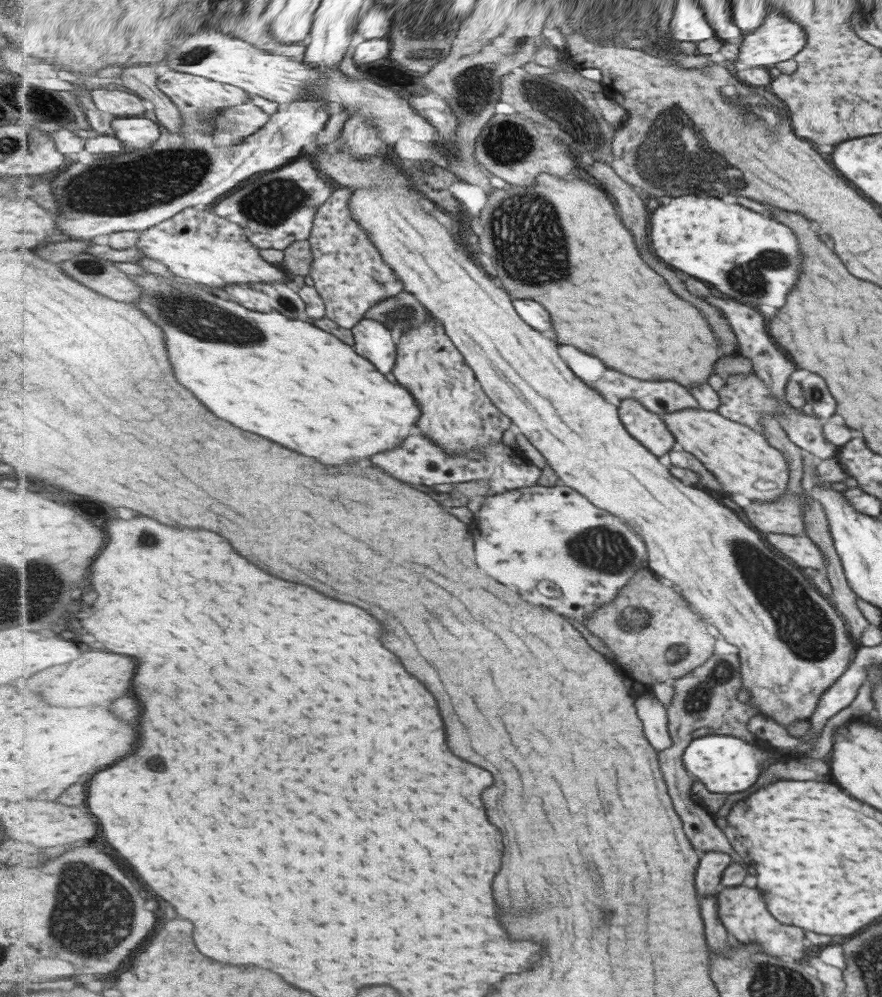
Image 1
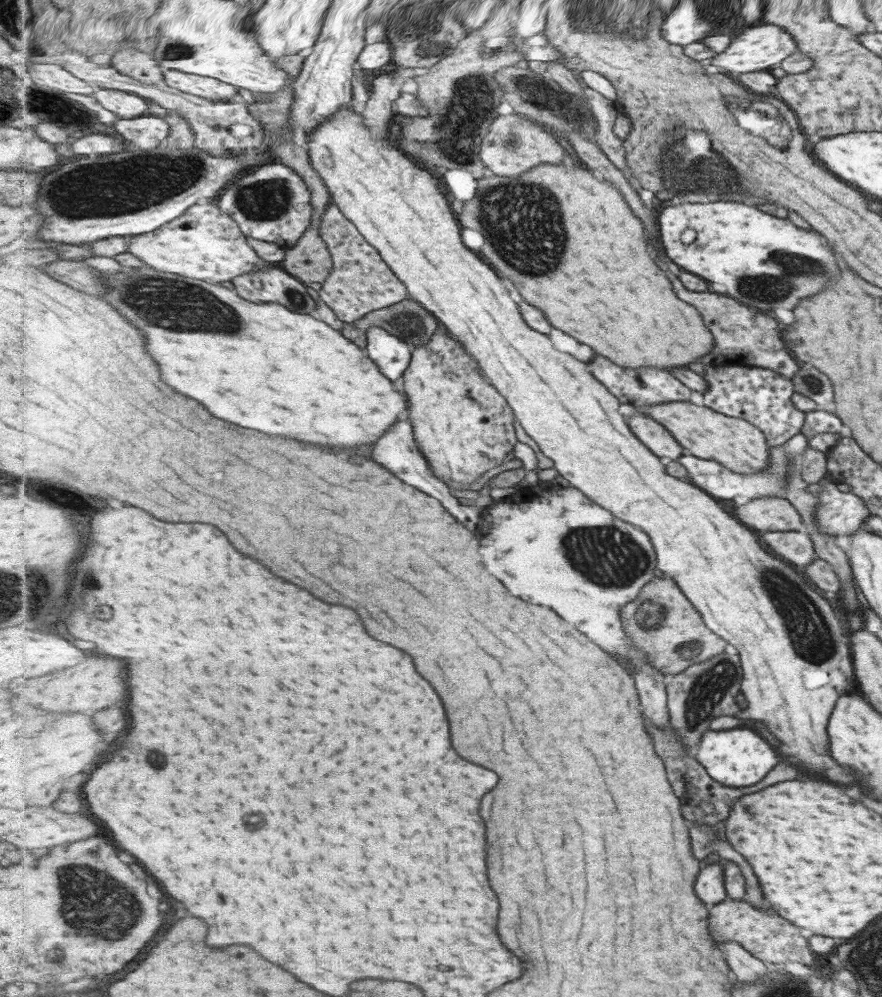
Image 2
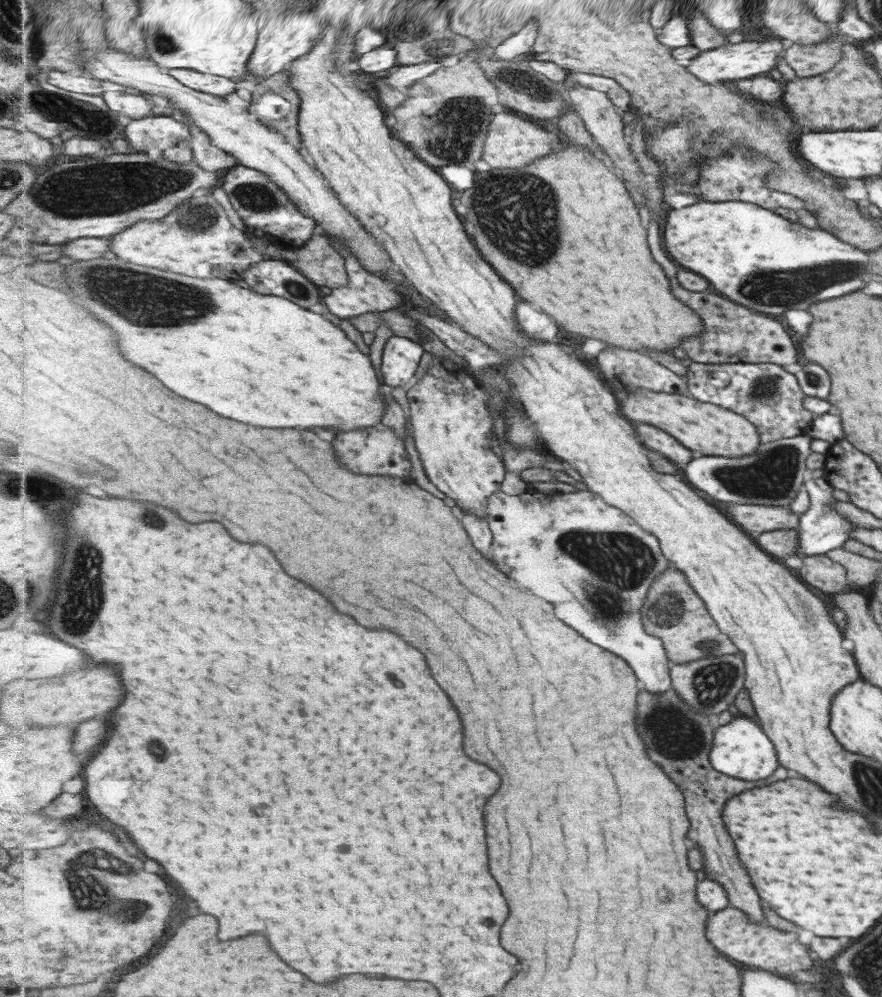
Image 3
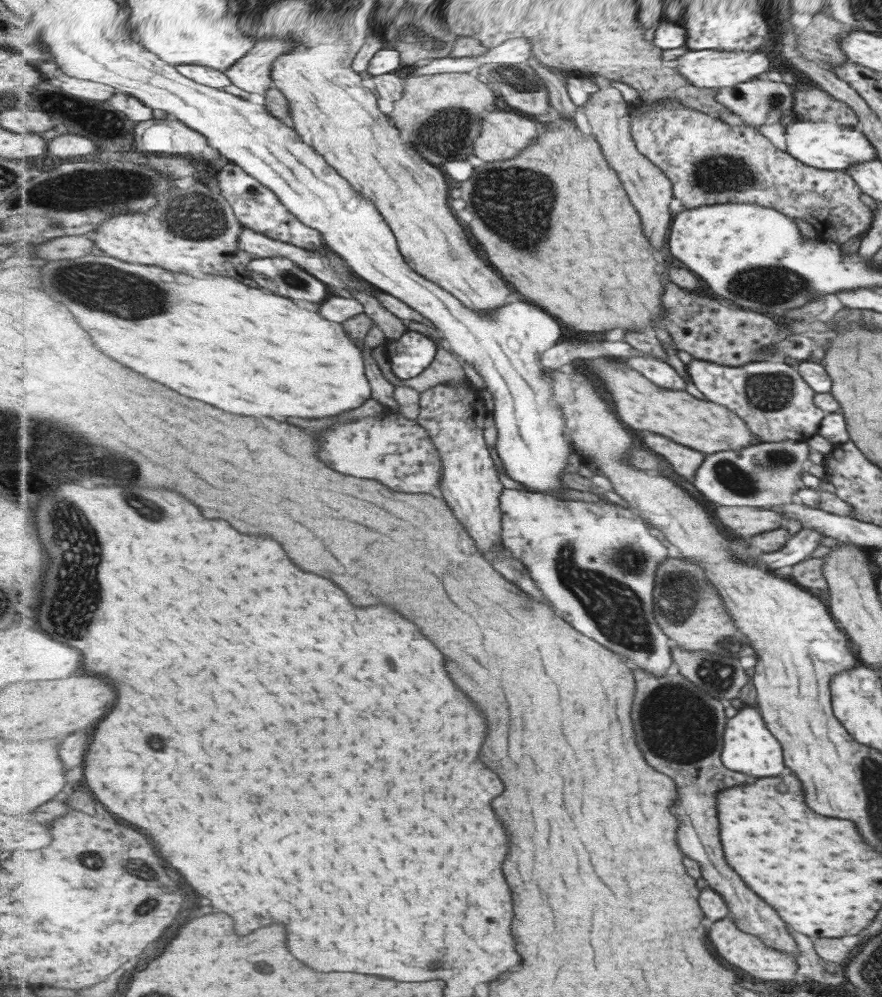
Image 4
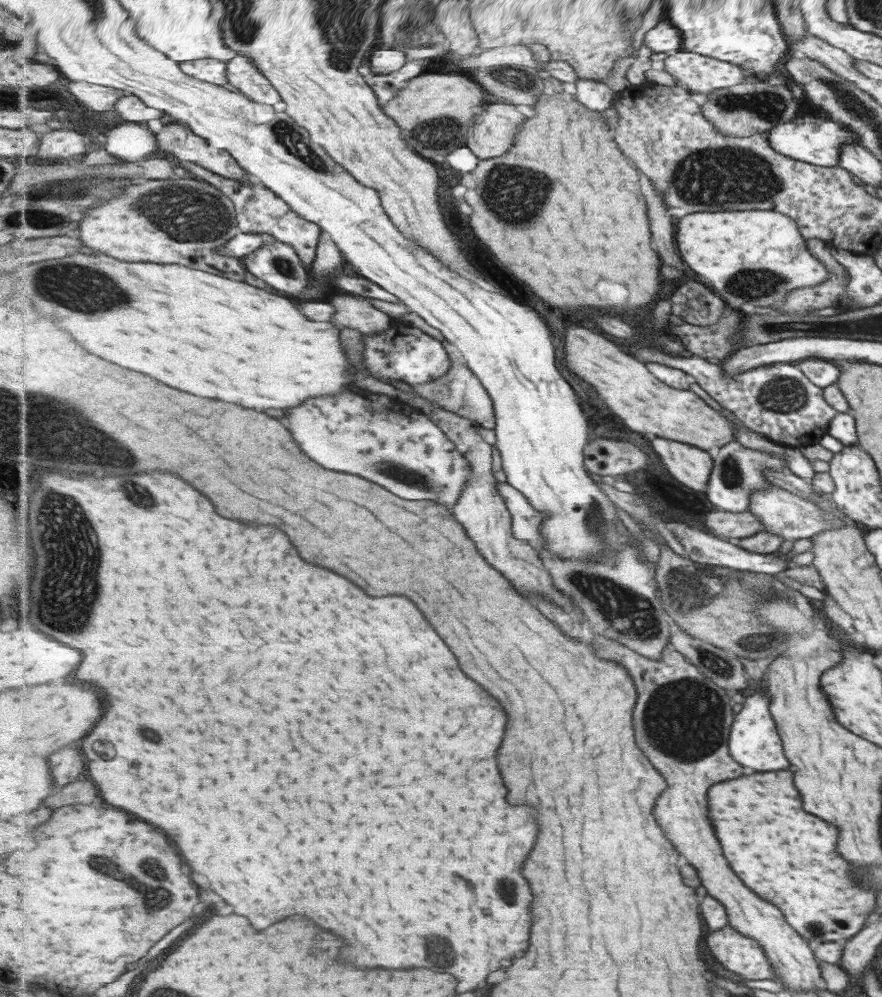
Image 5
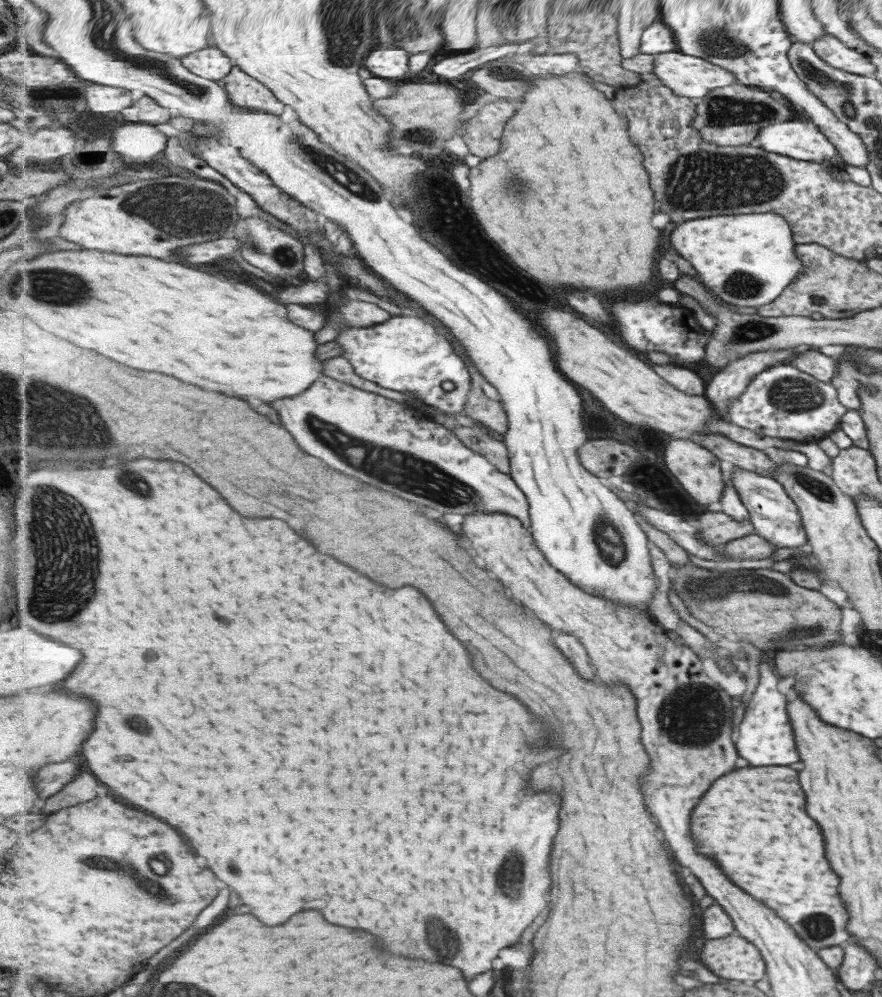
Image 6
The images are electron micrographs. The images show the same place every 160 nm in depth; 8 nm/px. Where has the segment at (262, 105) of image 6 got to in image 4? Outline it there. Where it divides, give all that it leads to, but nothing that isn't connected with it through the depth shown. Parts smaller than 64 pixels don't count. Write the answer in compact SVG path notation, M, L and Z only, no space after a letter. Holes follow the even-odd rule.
M264 38L224 73L235 86L267 96L269 88L275 86L273 72L278 56L287 54L297 45L298 41L291 38Z

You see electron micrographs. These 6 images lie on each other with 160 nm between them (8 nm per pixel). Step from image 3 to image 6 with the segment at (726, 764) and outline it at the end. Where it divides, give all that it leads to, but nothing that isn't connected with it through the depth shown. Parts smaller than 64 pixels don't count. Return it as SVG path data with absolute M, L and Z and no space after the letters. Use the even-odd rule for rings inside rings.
M767 662L759 664L759 684L747 704L743 722L737 726L737 738L735 744L739 744L739 756L743 756L751 766L787 766L799 760L795 742L793 742L793 730L787 716L785 698L777 690L777 678L771 672Z

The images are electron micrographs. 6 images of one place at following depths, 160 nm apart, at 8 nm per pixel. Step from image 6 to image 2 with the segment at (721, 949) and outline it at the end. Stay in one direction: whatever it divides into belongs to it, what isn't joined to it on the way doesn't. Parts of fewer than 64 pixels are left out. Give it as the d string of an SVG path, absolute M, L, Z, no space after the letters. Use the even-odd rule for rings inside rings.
M726 897L721 902L711 906L711 936L714 936L716 943L736 942L737 945L744 948L751 956L758 958L762 962L781 962L796 961L809 966L813 962L813 956L807 948L805 938L801 938L799 928L789 924L787 920L757 910L755 906L749 906L749 901L733 900Z

